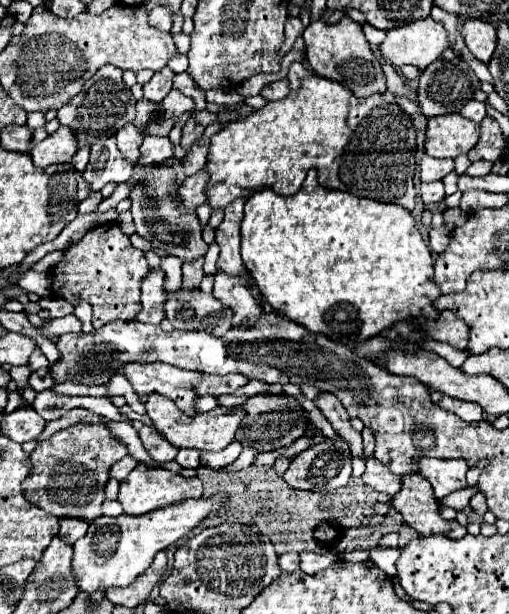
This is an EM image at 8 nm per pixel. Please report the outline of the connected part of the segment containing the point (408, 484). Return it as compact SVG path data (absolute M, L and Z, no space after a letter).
M420 473L402 477L402 489L392 497L392 507L402 513L406 525L422 535L446 535L452 539L462 539L468 533L458 521L447 521L440 517L430 483Z

